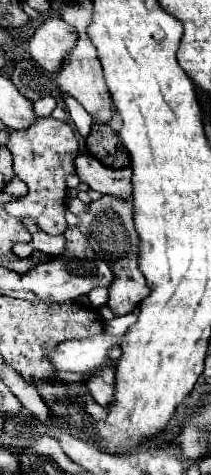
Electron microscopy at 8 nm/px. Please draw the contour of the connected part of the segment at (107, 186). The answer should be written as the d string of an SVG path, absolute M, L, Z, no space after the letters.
M84 153L76 159L76 167L80 181L88 183L92 191L98 191L102 195L114 195L118 199L128 199L132 195L130 167L122 171L114 171L98 163L98 159L94 159L92 155L84 155Z

